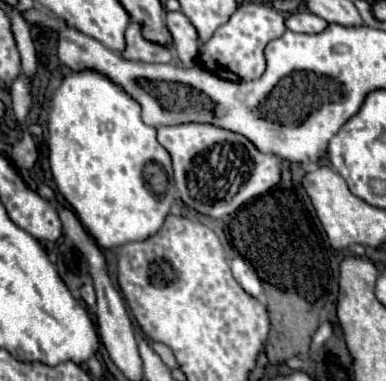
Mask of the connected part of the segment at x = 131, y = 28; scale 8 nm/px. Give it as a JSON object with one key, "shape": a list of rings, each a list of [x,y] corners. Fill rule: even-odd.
{"shape":[[[138,22],[128,24],[124,38],[126,38],[126,48],[122,50],[122,58],[140,60],[140,62],[170,62],[172,60],[170,48],[148,42],[140,32]]]}

